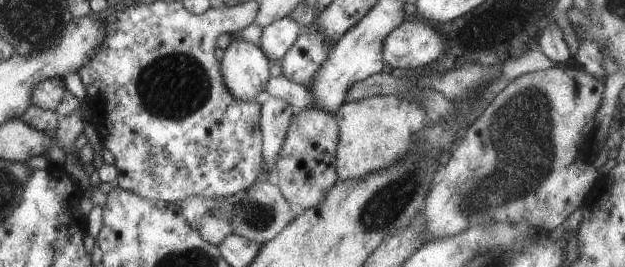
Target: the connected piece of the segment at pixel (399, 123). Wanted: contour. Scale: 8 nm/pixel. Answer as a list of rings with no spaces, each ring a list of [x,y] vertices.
[[[371,96],[344,102],[334,117],[338,125],[338,142],[334,155],[337,181],[360,179],[372,171],[380,171],[404,159],[412,143],[412,133],[424,129],[427,117],[414,97]]]

